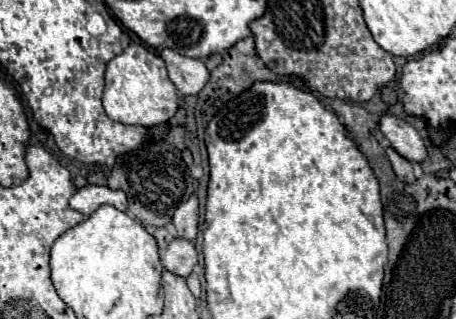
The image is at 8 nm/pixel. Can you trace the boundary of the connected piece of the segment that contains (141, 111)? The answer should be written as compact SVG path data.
M131 43L121 55L109 61L105 73L103 107L111 121L141 127L163 125L175 115L179 107L179 93L173 81L169 79L165 63L157 55L157 51L141 43Z

